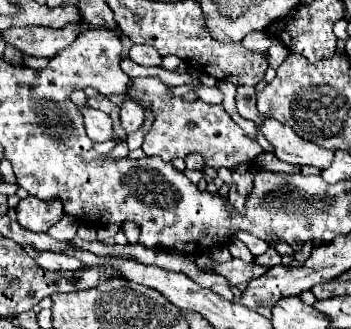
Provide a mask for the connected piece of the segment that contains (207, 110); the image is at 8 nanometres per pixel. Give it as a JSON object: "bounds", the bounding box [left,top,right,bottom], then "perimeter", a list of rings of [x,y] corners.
{"bounds":[127,78,263,170],"perimeter":[[[131,78],[127,84],[127,96],[143,106],[143,110],[153,112],[151,130],[145,134],[141,150],[145,156],[159,156],[165,162],[175,158],[185,158],[189,154],[199,154],[203,162],[215,170],[219,168],[235,168],[239,164],[253,164],[263,148],[251,140],[239,124],[225,112],[223,106],[213,106],[203,100],[187,102],[181,96],[173,96],[169,86],[163,84],[159,78]]]}

